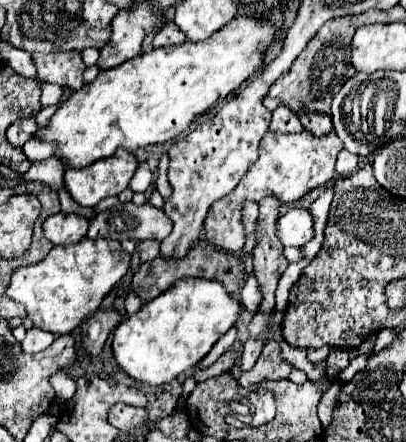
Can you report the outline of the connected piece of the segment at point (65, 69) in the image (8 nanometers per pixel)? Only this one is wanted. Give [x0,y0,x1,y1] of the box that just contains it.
[32,51,86,89]

